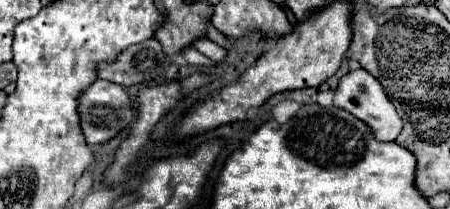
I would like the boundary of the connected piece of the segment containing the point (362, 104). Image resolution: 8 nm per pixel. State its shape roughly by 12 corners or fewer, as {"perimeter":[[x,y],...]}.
{"perimeter":[[365,69],[339,81],[335,105],[395,141],[403,121]]}

